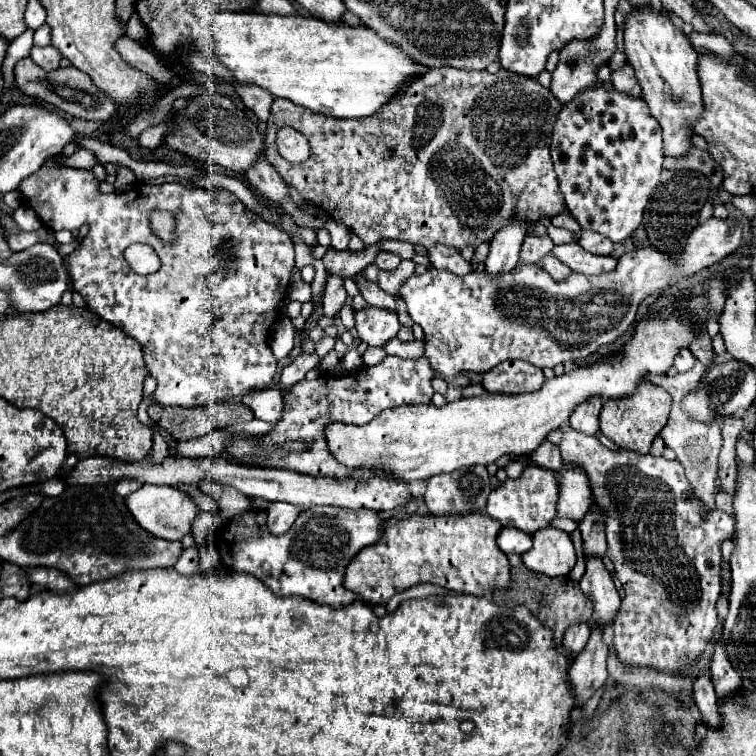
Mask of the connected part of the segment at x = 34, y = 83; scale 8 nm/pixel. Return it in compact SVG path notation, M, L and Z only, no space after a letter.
M27 57L27 73L15 73L15 85L19 85L19 91L23 91L23 95L49 103L51 107L57 107L67 117L79 117L79 119L89 119L89 121L107 121L117 111L117 105L113 105L109 101L109 97L105 97L91 83L91 79L85 73L81 73L79 69L75 69L73 65L65 67L65 69L59 67L55 71L47 73L45 69L39 69L39 65L35 65Z

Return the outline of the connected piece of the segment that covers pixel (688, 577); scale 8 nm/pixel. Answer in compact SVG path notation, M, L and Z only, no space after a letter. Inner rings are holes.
M565 427L563 431L563 441L559 445L563 461L571 467L579 467L585 471L591 491L593 491L593 503L591 503L591 511L599 511L605 517L605 533L607 533L607 557L613 561L615 565L615 577L621 581L623 585L623 599L621 599L621 609L615 617L613 623L613 649L615 655L619 659L619 663L623 667L651 667L655 671L661 673L669 673L675 679L685 679L685 673L689 667L699 663L699 655L707 649L707 645L711 645L715 641L715 633L719 627L719 619L717 619L717 599L721 595L721 543L723 541L733 541L735 539L735 519L731 513L719 511L719 509L703 509L703 501L699 501L699 497L695 497L695 493L691 493L691 487L687 485L687 477L683 473L683 465L679 465L679 461L667 461L665 457L653 457L653 455L639 455L639 453L631 453L631 451L611 451L607 447L603 447L599 443L597 437L587 437L571 427Z

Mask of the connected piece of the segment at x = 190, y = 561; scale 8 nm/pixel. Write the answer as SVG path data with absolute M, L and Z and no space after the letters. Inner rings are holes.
M197 547L183 549L179 561L175 563L175 569L181 575L199 575L199 573L203 573L203 569L199 565L199 551L197 551Z

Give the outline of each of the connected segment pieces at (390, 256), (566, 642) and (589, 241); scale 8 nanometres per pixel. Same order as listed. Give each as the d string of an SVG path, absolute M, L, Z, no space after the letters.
M381 251L377 257L375 257L375 265L383 271L393 271L397 269L401 263L401 257L397 257L395 253L387 253L387 251Z
M581 623L581 625L571 625L563 637L563 647L567 649L569 653L569 659L575 659L587 645L589 641L589 635L591 635L591 627L587 623Z
M581 231L579 245L595 255L611 255L613 253L613 243L595 231Z

